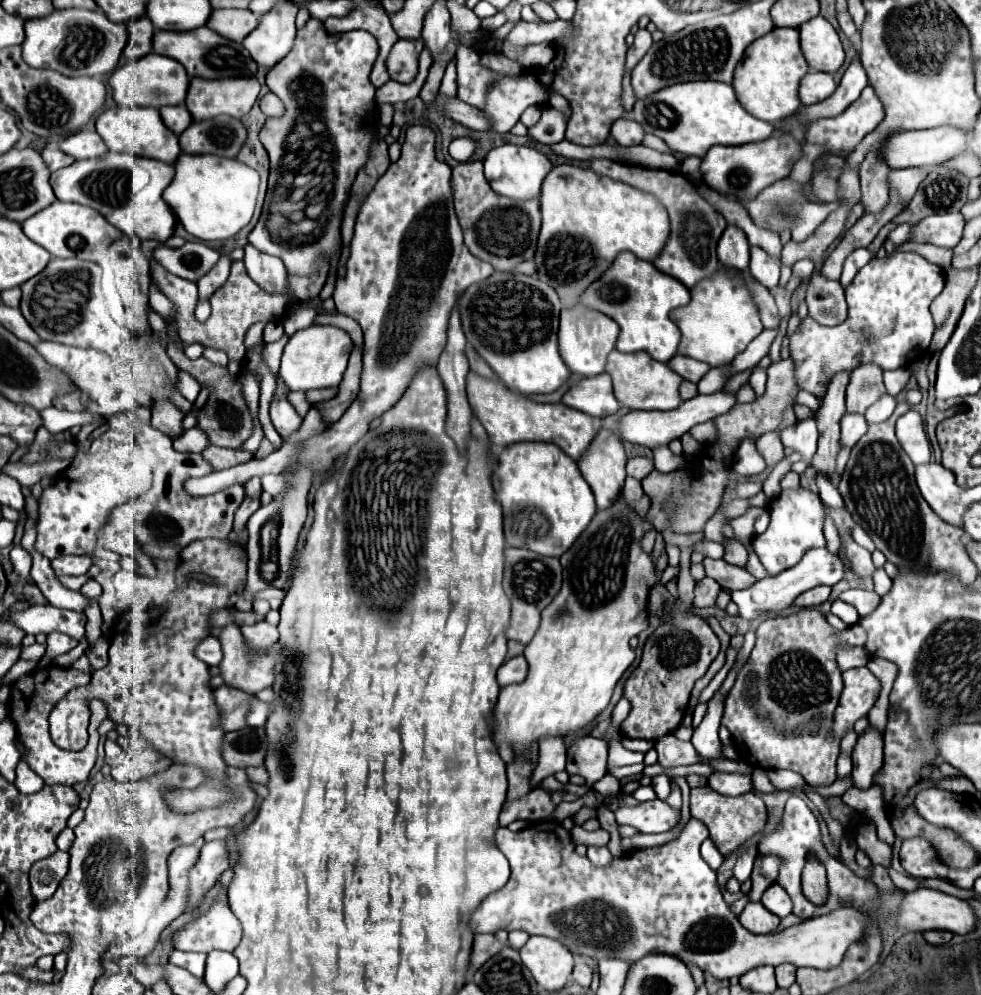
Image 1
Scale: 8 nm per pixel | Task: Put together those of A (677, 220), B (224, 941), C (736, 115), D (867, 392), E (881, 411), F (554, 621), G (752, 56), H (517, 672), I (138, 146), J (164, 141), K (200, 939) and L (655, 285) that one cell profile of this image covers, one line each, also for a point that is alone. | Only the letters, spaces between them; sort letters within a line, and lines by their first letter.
A
B K
C
D
E
F
G
H
I J
L

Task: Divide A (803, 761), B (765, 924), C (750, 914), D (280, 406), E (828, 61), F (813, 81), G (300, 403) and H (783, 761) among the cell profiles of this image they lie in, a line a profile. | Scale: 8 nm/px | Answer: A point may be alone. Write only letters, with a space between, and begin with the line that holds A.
A H
B C
D
E
F
G

